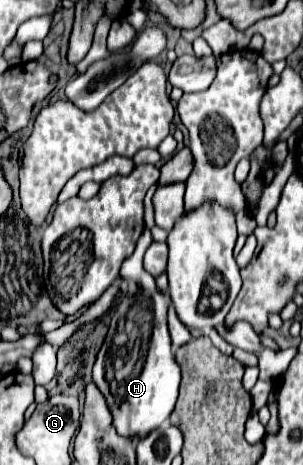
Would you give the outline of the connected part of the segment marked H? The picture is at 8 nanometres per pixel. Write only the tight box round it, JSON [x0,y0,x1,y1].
[94,268,180,438]

